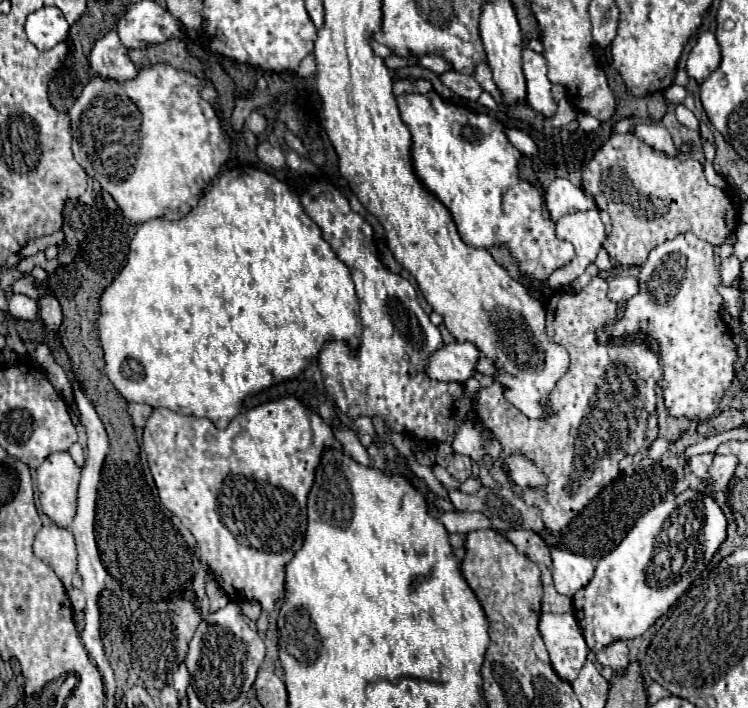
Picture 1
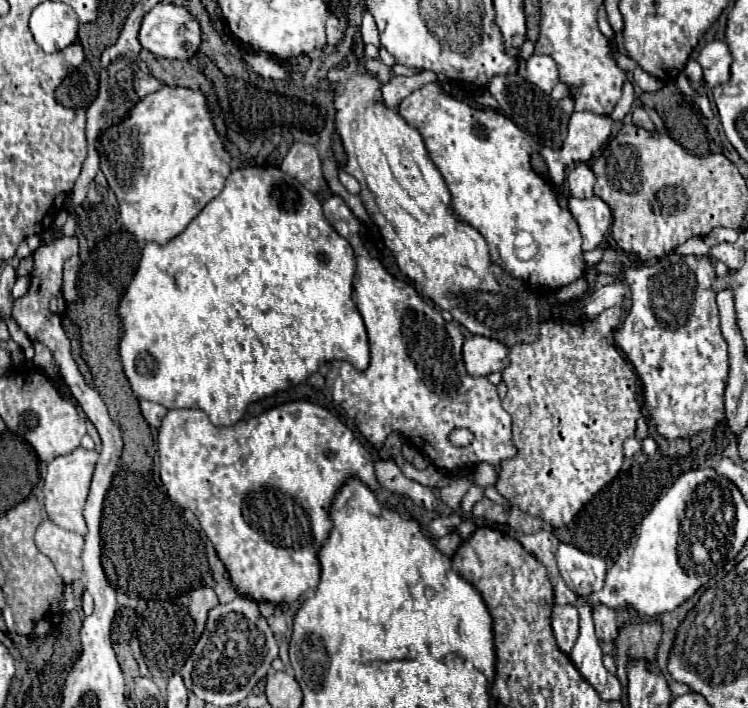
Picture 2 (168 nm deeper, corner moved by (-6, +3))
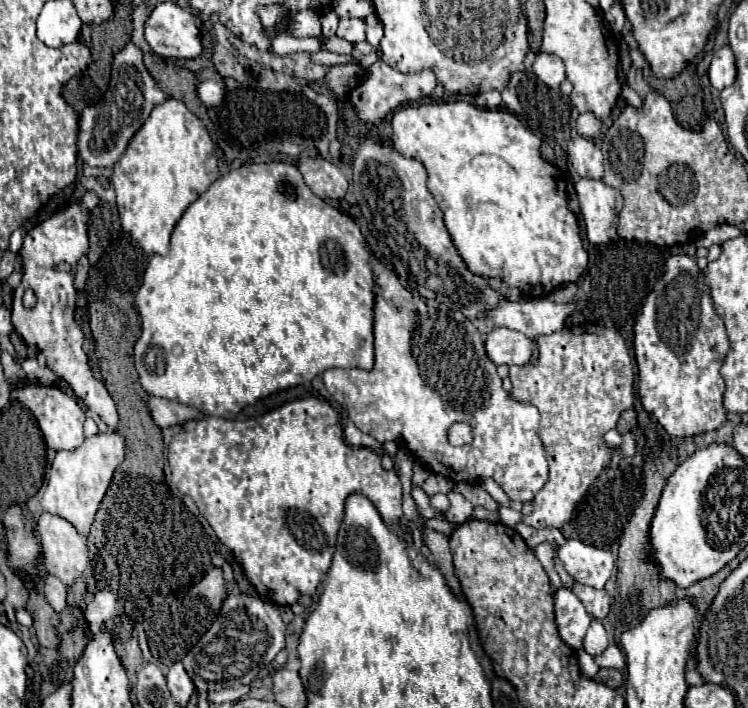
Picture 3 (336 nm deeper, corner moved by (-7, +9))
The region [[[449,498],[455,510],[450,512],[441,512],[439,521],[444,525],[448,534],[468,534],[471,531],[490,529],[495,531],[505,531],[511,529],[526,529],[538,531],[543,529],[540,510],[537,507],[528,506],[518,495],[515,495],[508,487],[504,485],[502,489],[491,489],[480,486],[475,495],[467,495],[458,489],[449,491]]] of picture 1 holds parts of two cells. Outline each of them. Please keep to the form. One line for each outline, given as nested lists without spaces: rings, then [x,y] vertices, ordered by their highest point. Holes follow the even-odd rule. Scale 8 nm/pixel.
[[[508,485],[502,489],[480,486],[475,495],[452,489],[449,495],[455,510],[483,513],[492,522],[495,531],[543,529],[540,510],[524,503]]]
[[[458,510],[441,512],[438,520],[448,534],[468,534],[471,531],[493,528],[492,522],[480,512]]]

